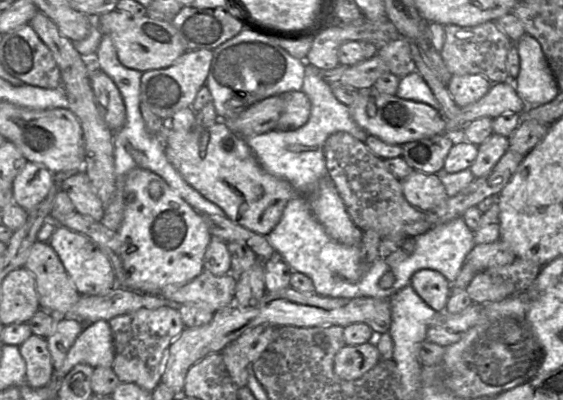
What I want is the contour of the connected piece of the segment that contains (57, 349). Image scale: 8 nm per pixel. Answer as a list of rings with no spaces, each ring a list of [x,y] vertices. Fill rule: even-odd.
[[[56,317],[53,333],[46,339],[51,355],[54,372],[64,363],[64,360],[82,332],[82,323],[74,318]]]

